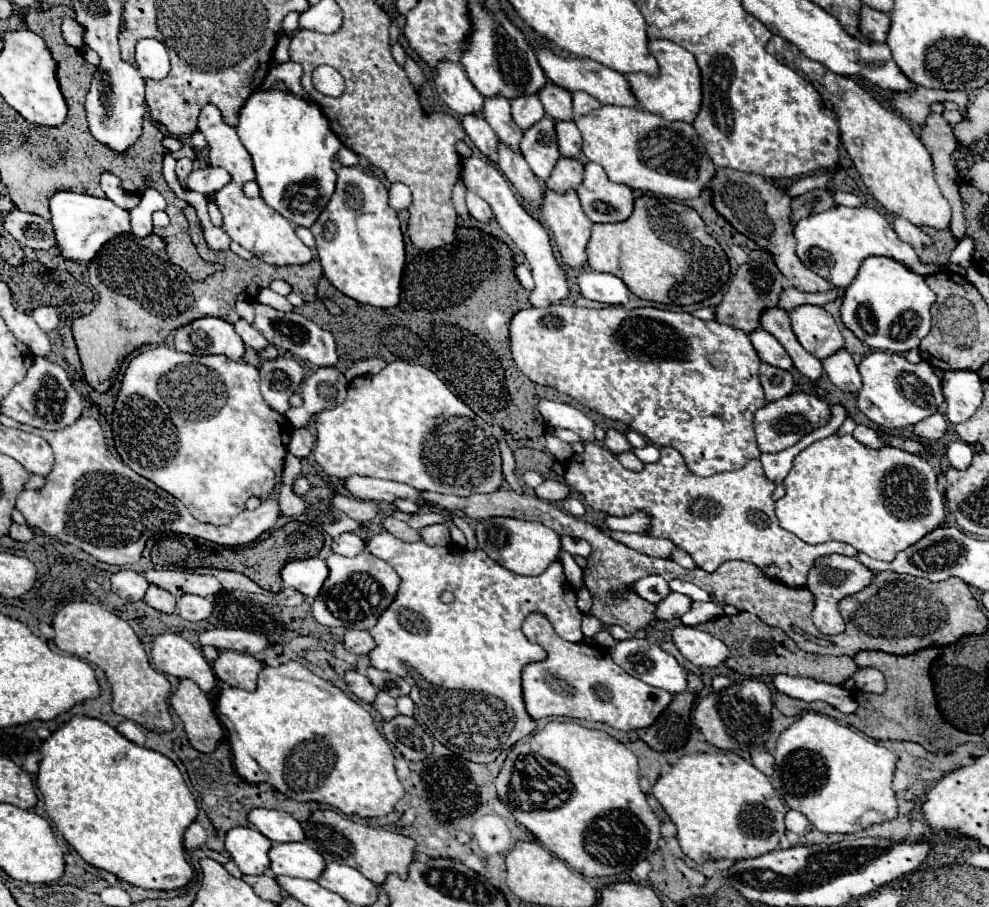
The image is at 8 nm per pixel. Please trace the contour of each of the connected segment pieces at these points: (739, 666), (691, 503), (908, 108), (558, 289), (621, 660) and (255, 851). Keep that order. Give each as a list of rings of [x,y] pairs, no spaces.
[[[741,611],[737,615],[723,615],[713,621],[701,623],[697,627],[711,633],[717,639],[723,639],[723,643],[731,651],[731,655],[727,659],[727,667],[731,667],[737,673],[743,673],[747,677],[785,673],[785,675],[797,675],[797,677],[811,677],[811,679],[825,681],[831,685],[841,685],[857,671],[857,663],[851,657],[815,655],[815,653],[801,651],[783,629],[769,627],[759,617],[749,615],[747,611]]]
[[[583,443],[583,445],[585,445],[585,451],[581,455],[573,455],[571,461],[567,463],[567,469],[565,469],[567,485],[571,489],[579,491],[593,509],[605,511],[609,515],[625,517],[639,509],[647,511],[651,517],[651,533],[649,535],[671,539],[679,549],[687,551],[693,557],[693,561],[697,563],[699,569],[703,569],[707,573],[713,573],[725,561],[739,559],[739,561],[757,565],[765,577],[797,589],[797,587],[805,587],[807,573],[813,567],[817,557],[831,555],[831,553],[849,555],[849,557],[857,555],[857,551],[847,543],[829,541],[829,543],[821,543],[821,545],[807,545],[807,543],[799,541],[799,537],[795,537],[793,533],[785,531],[779,525],[779,519],[773,509],[775,503],[771,499],[771,493],[775,489],[775,483],[765,477],[759,459],[751,459],[743,469],[737,469],[737,471],[717,473],[711,477],[697,477],[685,467],[683,457],[673,447],[661,447],[659,449],[661,459],[657,463],[645,465],[643,471],[635,473],[635,471],[625,469],[617,461],[617,457],[613,453],[609,453],[609,449],[605,449],[597,443]]]
[[[915,87],[909,91],[901,91],[893,97],[891,109],[901,113],[905,119],[915,121],[919,125],[925,125],[925,117],[931,111],[931,103],[935,101],[953,101],[959,105],[959,109],[965,109],[969,95],[961,91],[933,91],[925,87]]]
[[[473,155],[473,157],[465,159],[465,163],[463,163],[463,181],[465,181],[467,189],[473,189],[479,197],[483,197],[491,205],[491,209],[495,213],[495,221],[513,239],[513,243],[525,253],[525,259],[529,261],[531,271],[533,271],[533,279],[535,279],[535,289],[529,295],[529,303],[533,307],[549,307],[553,303],[561,303],[569,295],[569,279],[567,279],[567,273],[565,273],[563,265],[557,261],[557,257],[553,253],[549,233],[539,221],[535,221],[521,207],[521,203],[515,199],[513,191],[509,189],[507,179],[497,169],[497,165],[483,159],[483,157]]]
[[[633,637],[611,647],[613,661],[629,675],[647,685],[665,689],[669,693],[683,693],[687,689],[687,673],[679,661],[647,639]]]
[[[235,827],[227,833],[225,849],[245,875],[261,875],[269,869],[269,849],[273,843],[251,827]]]

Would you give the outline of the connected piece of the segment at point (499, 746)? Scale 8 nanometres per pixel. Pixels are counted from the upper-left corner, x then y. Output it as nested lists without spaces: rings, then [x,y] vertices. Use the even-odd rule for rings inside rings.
[[[387,531],[371,537],[371,541],[367,541],[367,549],[375,557],[387,561],[401,577],[401,589],[393,605],[389,605],[377,625],[369,629],[377,643],[377,647],[369,653],[371,665],[403,677],[411,685],[409,695],[417,705],[417,715],[431,735],[449,751],[473,763],[491,763],[501,751],[531,735],[537,721],[525,709],[521,673],[527,663],[545,661],[547,653],[543,647],[527,641],[521,631],[521,623],[531,613],[541,613],[549,619],[555,633],[566,641],[576,643],[584,638],[581,633],[583,613],[575,605],[577,593],[565,579],[561,561],[551,563],[545,573],[537,577],[523,577],[501,567],[481,549],[467,551],[457,549],[457,545],[431,547],[423,541],[405,543]],[[443,591],[451,591],[455,601],[443,603],[439,599]]]

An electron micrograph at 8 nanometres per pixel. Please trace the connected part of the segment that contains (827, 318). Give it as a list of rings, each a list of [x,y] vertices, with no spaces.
[[[799,305],[789,311],[789,317],[799,343],[817,359],[825,359],[837,349],[845,347],[835,319],[823,307]]]

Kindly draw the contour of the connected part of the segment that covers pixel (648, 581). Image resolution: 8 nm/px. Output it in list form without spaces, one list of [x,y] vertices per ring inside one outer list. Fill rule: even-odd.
[[[647,575],[647,577],[631,583],[629,589],[649,603],[659,603],[661,599],[665,599],[669,595],[667,581],[663,577],[657,577],[657,575]]]

